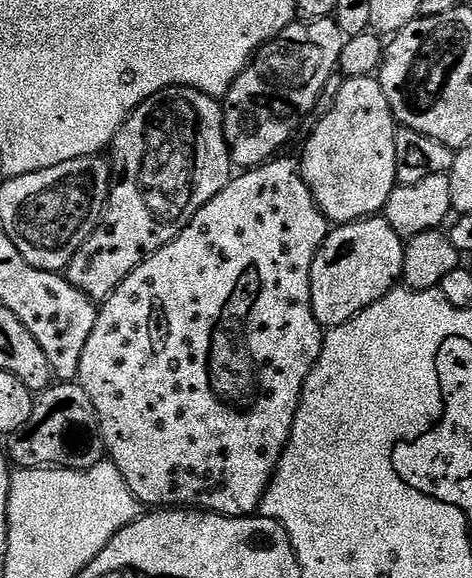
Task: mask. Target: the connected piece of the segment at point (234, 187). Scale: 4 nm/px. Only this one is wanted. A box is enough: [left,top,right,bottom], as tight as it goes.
[77,163,329,517]

